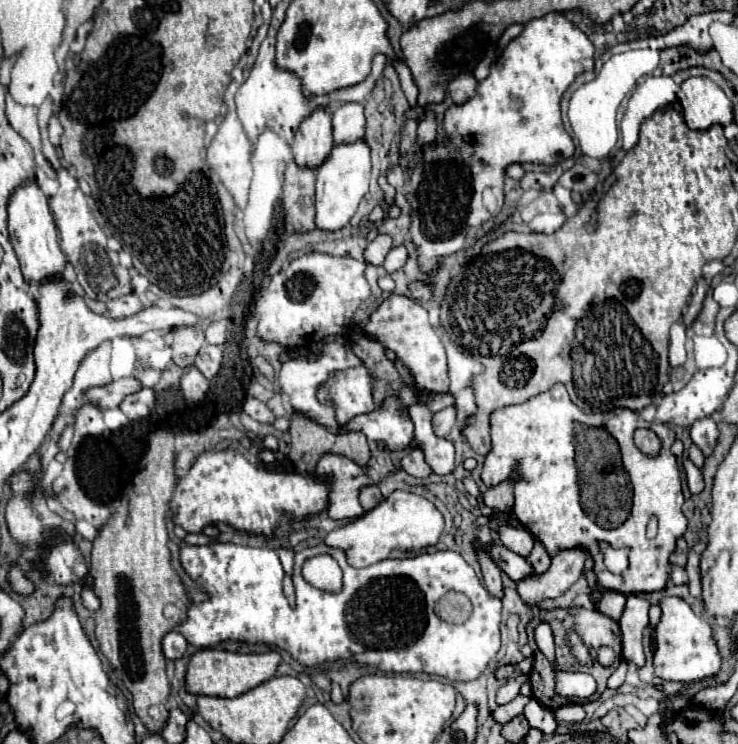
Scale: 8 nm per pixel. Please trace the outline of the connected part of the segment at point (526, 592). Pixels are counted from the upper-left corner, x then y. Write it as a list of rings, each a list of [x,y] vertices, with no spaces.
[[[582,549],[560,551],[556,557],[552,557],[550,569],[546,573],[516,581],[520,597],[528,605],[536,605],[538,601],[548,599],[552,595],[562,595],[572,587],[572,583],[580,579],[584,561],[586,553]]]

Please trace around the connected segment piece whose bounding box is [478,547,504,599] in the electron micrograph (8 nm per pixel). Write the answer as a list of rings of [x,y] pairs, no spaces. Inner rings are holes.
[[[478,547],[478,559],[482,565],[482,575],[484,575],[484,585],[488,589],[488,593],[496,599],[504,597],[504,587],[502,587],[502,577],[500,577],[500,569],[496,567],[496,563],[486,555],[484,547]]]

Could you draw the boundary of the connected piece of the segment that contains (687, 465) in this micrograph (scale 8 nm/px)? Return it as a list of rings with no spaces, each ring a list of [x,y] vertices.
[[[690,459],[684,461],[684,469],[686,469],[686,475],[688,475],[688,487],[690,487],[690,493],[700,493],[700,491],[704,489],[704,479],[702,479],[700,469],[698,469]]]

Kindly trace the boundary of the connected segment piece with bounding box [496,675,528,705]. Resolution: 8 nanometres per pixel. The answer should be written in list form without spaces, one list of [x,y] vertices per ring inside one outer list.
[[[520,675],[520,677],[516,677],[516,679],[508,681],[508,683],[504,683],[504,685],[498,689],[496,703],[498,703],[498,705],[506,705],[506,703],[510,703],[510,701],[520,693],[520,685],[522,685],[526,679],[528,679],[526,675]]]

